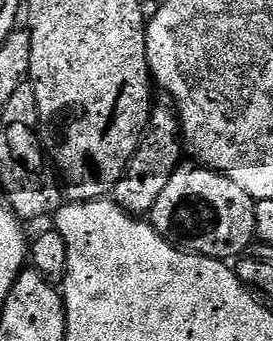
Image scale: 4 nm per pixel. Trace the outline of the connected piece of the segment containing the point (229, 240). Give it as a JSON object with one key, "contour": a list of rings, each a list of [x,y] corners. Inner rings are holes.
{"contour":[[[204,165],[196,166],[178,167],[171,181],[167,181],[151,212],[153,228],[186,251],[206,255],[209,259],[236,260],[255,243],[255,200],[221,172]]]}

